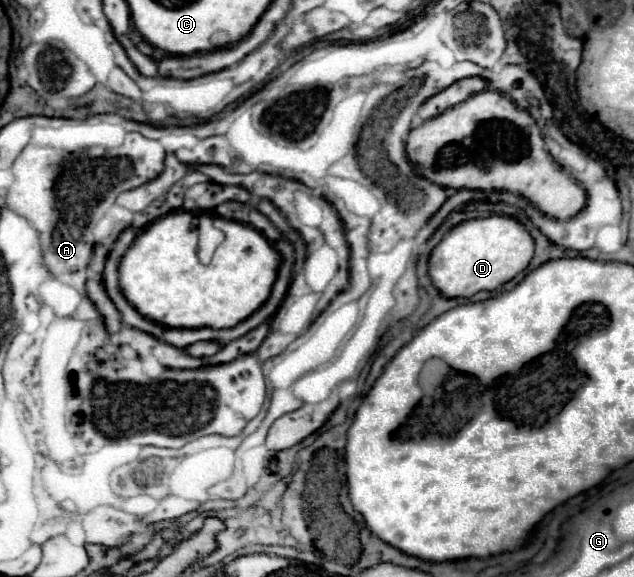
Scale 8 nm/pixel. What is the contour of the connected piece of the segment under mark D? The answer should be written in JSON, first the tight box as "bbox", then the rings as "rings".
{"bbox":[428,216,534,298],"rings":[[[488,216],[478,220],[466,220],[454,226],[440,244],[430,254],[428,274],[434,282],[434,286],[448,298],[470,298],[480,290],[496,290],[504,282],[510,282],[516,274],[520,274],[532,260],[534,254],[534,240],[524,230],[524,226],[514,220],[512,216]]]}

